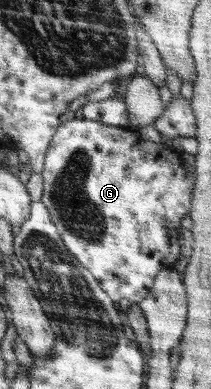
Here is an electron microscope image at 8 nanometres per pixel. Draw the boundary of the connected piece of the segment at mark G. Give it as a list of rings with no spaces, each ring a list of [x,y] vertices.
[[[74,118],[62,123],[61,127],[57,128],[56,137],[52,138],[50,149],[46,154],[42,176],[44,192],[41,203],[49,210],[52,222],[57,226],[67,249],[92,272],[97,280],[100,280],[100,286],[105,287],[105,291],[118,306],[138,304],[143,301],[145,295],[149,295],[149,289],[155,285],[156,275],[163,270],[163,263],[167,263],[167,257],[171,255],[171,241],[175,239],[181,219],[190,213],[192,207],[195,177],[185,167],[185,163],[181,163],[181,159],[175,153],[169,153],[169,151],[165,153],[161,142],[145,141],[137,133],[131,133],[131,129],[104,124],[97,120]]]

